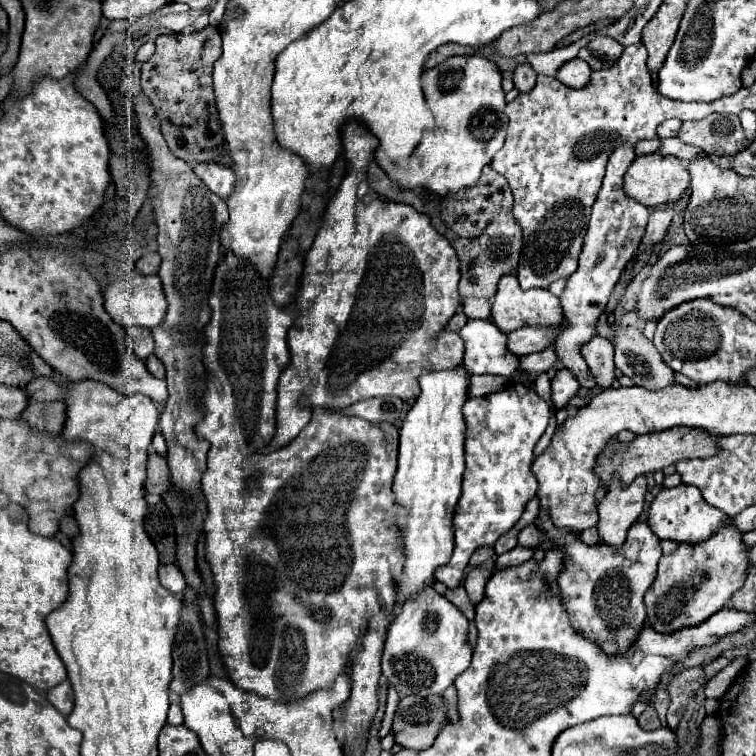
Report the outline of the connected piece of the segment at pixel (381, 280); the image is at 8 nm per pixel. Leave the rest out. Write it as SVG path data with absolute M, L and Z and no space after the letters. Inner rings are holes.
M347 123L341 129L341 139L343 139L343 155L349 161L349 173L343 179L343 183L339 185L337 193L329 199L329 205L327 205L325 215L323 215L323 225L321 225L321 229L319 229L319 233L317 233L317 237L313 241L311 251L307 253L307 259L305 259L305 271L303 271L301 287L299 287L297 297L295 297L295 307L299 311L297 311L297 317L295 317L295 325L289 329L289 335L287 335L291 361L283 369L283 373L279 377L279 385L277 385L277 431L275 431L275 437L271 441L271 449L281 449L281 447L289 445L301 433L301 429L311 421L311 409L313 407L341 411L341 409L345 409L345 407L349 407L349 405L353 405L357 401L363 401L363 399L369 399L369 397L383 397L383 395L395 395L395 397L401 397L401 399L413 399L413 397L417 397L421 393L421 387L419 387L419 377L421 375L425 375L429 371L449 371L449 369L455 369L455 367L459 367L463 363L465 343L463 343L461 335L459 333L451 333L451 339L447 339L449 333L445 331L445 325L449 323L449 319L461 307L461 295L457 291L461 273L459 273L459 259L455 255L455 249L451 249L451 243L447 243L445 237L439 237L439 233L431 227L427 215L415 211L411 205L403 205L403 203L381 199L367 185L365 171L367 171L367 165L369 165L369 161L373 157L377 141L363 125ZM303 397L305 397L305 407L301 409L299 401Z

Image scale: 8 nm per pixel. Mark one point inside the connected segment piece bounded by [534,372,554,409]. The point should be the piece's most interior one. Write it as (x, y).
(542, 384)

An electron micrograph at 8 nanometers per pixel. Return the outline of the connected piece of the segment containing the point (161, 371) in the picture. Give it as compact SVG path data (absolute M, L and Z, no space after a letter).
M151 355L147 361L147 369L149 369L149 373L153 375L153 377L159 377L159 379L165 379L165 367L163 367L163 363L155 357L155 355Z

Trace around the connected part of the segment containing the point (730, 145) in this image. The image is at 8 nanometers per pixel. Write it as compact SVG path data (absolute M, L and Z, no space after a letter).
M711 113L701 121L687 121L681 125L679 135L683 143L701 147L713 157L735 155L743 149L743 129L737 115Z

